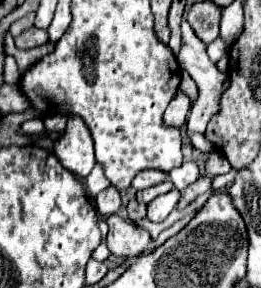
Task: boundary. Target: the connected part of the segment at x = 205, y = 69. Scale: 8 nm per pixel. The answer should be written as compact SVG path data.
M187 20L181 22L181 36L183 36L183 46L181 46L181 52L179 52L177 60L179 60L181 68L187 70L189 76L195 80L197 92L199 92L199 94L197 94L197 100L195 100L193 106L191 106L191 114L189 114L189 118L187 118L187 130L191 130L191 132L205 132L207 122L219 112L219 100L221 100L221 94L227 90L225 84L229 86L229 76L223 74L223 72L219 72L217 66L209 60L209 56L207 56L207 46L195 36L195 32L193 32L193 28L189 26Z

